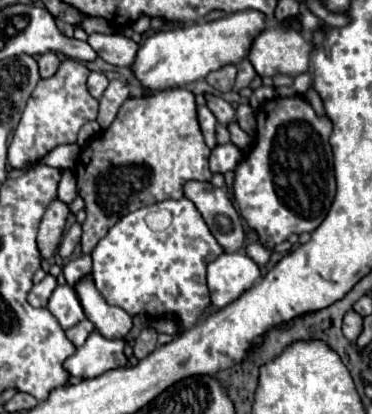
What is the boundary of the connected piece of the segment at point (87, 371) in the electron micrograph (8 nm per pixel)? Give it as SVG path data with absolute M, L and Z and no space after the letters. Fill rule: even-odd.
M93 331L83 343L83 347L79 347L77 353L65 361L65 369L73 377L83 379L99 377L111 369L127 365L123 349L125 349L123 339L107 339L99 335L99 331Z

